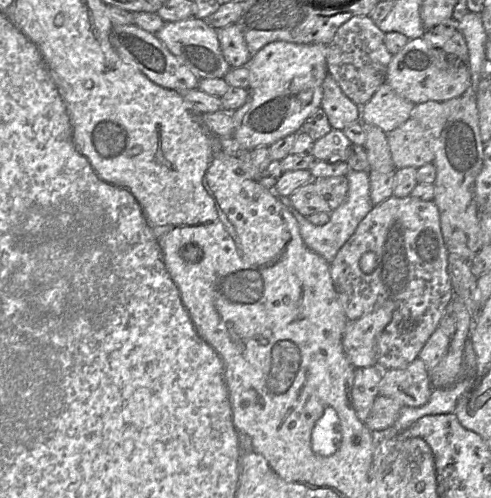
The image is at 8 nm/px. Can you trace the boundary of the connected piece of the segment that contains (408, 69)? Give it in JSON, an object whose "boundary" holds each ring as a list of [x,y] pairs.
{"boundary":[[[422,37],[410,39],[391,58],[385,83],[402,97],[415,105],[426,101],[447,101],[460,97],[471,85],[471,74],[467,64],[442,49],[429,47]]]}

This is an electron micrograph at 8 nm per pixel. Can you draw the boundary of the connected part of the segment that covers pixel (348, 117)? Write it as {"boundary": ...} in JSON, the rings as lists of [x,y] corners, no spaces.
{"boundary":[[[328,72],[323,84],[321,108],[325,111],[333,129],[344,130],[360,120],[360,106],[353,102]]]}

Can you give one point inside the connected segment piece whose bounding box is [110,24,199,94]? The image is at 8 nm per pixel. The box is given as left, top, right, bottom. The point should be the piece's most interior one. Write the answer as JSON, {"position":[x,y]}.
{"position":[135,46]}

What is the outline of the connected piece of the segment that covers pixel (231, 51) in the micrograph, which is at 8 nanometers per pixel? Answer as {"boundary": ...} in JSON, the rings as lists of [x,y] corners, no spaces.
{"boundary":[[[231,24],[218,31],[220,47],[231,68],[247,66],[252,54],[238,24]]]}

